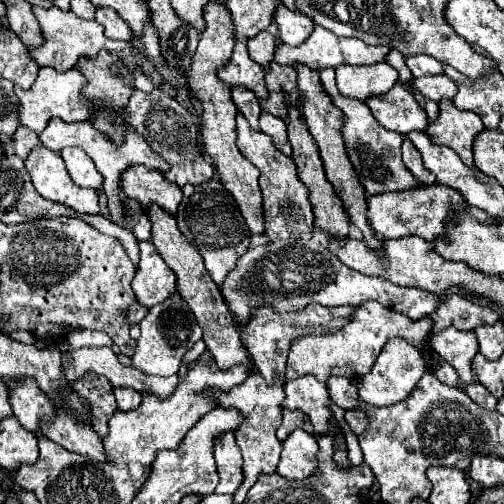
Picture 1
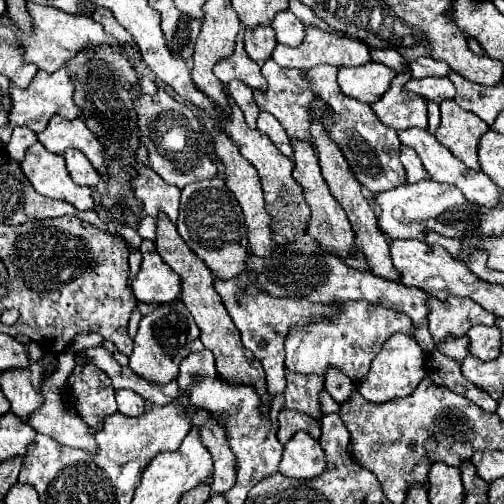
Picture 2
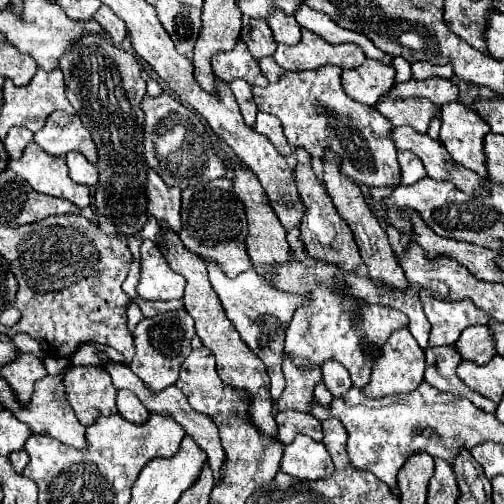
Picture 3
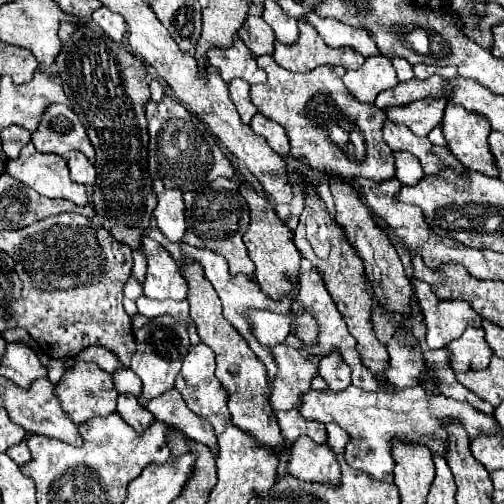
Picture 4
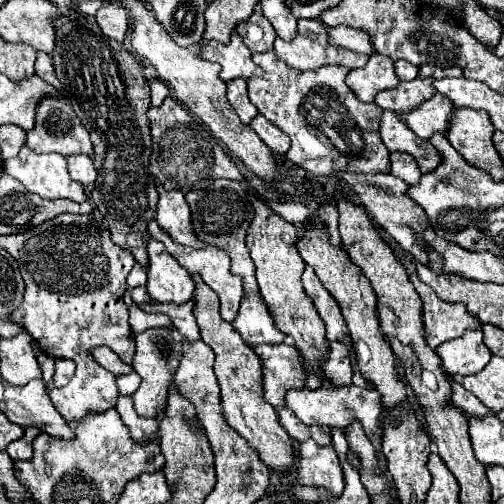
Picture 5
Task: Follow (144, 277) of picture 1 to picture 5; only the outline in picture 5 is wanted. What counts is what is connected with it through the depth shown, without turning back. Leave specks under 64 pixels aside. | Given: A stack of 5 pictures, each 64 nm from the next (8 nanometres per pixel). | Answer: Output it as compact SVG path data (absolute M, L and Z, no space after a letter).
M148 240L148 282L146 290L156 302L188 302L194 294L194 282L158 240Z

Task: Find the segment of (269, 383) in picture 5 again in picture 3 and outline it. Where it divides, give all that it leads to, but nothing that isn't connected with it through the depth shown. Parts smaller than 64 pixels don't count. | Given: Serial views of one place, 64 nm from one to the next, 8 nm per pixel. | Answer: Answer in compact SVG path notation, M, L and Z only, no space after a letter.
M284 360L284 378L286 378L286 388L282 396L276 400L278 410L300 410L300 412L310 412L310 404L314 402L314 388L316 384L322 382L322 372L320 368L310 368L310 370L300 370L292 364L292 360Z

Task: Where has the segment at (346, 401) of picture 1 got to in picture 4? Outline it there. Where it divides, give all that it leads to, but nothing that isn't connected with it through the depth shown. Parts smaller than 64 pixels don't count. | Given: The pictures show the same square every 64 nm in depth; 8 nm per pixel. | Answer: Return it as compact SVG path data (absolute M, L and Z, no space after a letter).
M332 352L330 356L320 360L318 374L326 380L326 384L332 392L340 392L350 386L350 368L348 368L348 364L344 364L340 360L338 352Z

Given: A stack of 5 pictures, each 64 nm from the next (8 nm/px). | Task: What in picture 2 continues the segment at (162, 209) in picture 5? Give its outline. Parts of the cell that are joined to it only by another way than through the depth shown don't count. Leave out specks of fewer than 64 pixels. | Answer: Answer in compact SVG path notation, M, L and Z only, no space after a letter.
M142 166L140 172L130 180L134 186L136 198L142 202L144 212L156 216L164 212L172 222L178 218L178 204L180 204L180 188L166 184L152 168Z

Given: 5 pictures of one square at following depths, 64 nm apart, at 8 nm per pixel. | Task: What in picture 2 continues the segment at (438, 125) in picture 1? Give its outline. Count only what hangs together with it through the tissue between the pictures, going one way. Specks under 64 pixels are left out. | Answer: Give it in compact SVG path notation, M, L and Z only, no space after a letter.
M444 100L440 104L440 114L440 126L434 132L436 140L468 168L480 170L476 148L480 136L488 130L488 124L484 124L484 120L480 120L476 114L462 110L454 100Z

